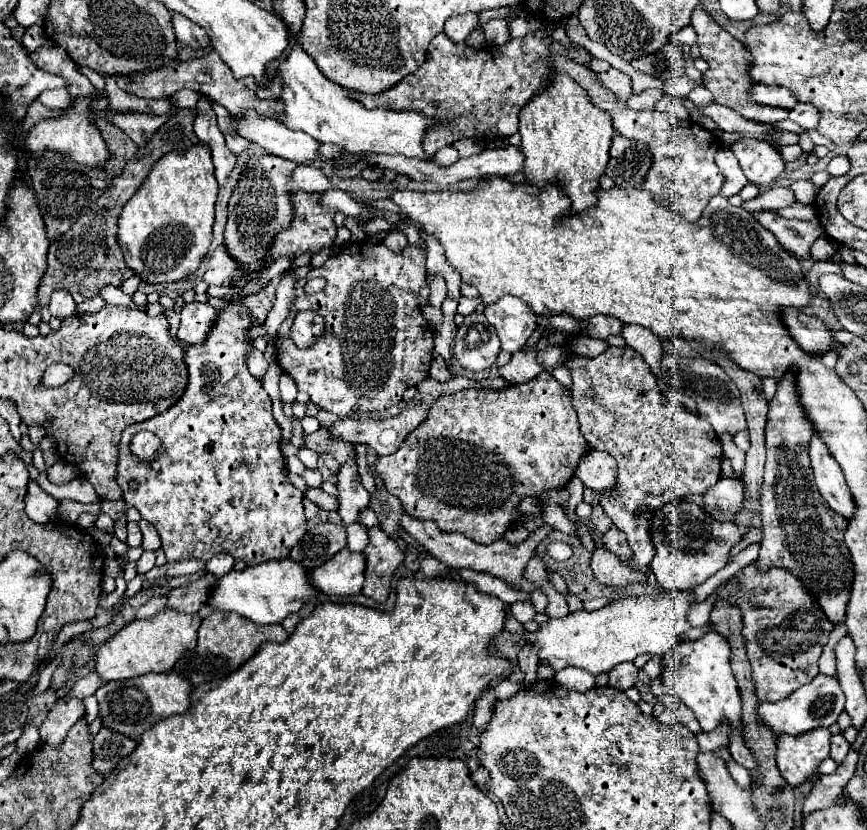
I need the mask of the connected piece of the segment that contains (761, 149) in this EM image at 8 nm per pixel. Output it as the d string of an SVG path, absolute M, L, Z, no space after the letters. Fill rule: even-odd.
M742 137L736 143L732 143L730 151L736 155L748 181L760 187L768 187L784 171L784 161L778 149L766 145L764 141L750 141Z

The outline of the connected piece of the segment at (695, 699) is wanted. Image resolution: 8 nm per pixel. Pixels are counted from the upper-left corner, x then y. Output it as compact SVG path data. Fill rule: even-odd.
M710 631L696 641L678 643L666 659L670 659L670 661L666 661L666 669L662 669L660 677L652 679L650 683L650 689L656 697L656 701L664 693L680 699L688 709L694 711L702 731L716 729L718 721L722 721L722 717L726 717L730 721L730 729L734 729L734 737L730 737L730 755L738 765L748 769L752 783L756 783L758 781L758 763L740 737L742 705L740 705L740 693L736 687L736 679L734 679L732 669L730 669L730 645L728 645L728 641L722 635ZM672 659L680 659L678 667L672 667Z

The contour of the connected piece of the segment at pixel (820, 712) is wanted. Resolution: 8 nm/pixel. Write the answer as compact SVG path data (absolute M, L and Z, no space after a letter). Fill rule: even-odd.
M818 675L808 685L802 685L790 697L776 703L762 703L758 707L758 721L766 725L774 737L780 735L802 735L818 727L830 727L836 723L838 715L844 711L844 693L838 685L836 677Z

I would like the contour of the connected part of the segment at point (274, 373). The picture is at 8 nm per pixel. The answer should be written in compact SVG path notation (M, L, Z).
M272 363L268 367L268 371L266 371L266 375L260 379L262 381L262 387L266 389L266 393L270 395L270 399L272 399L274 405L282 405L280 391L278 391L278 379L280 379L280 375L282 375L282 369L276 363Z

